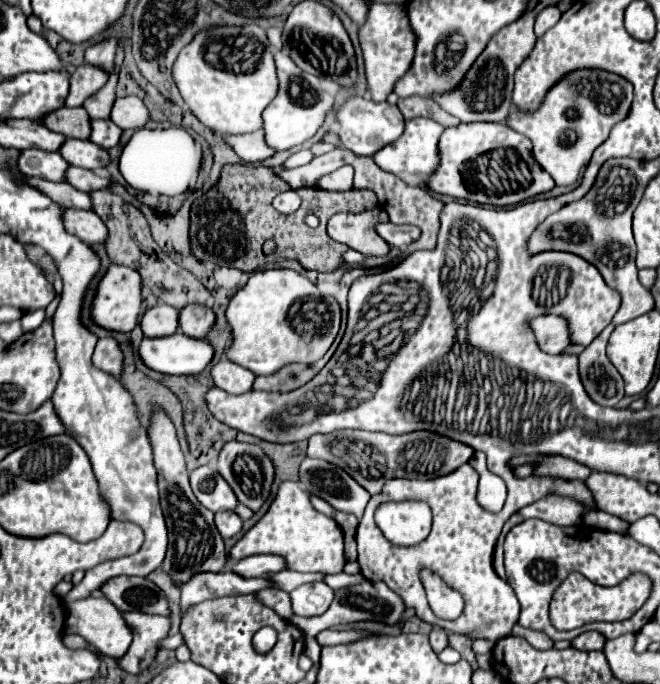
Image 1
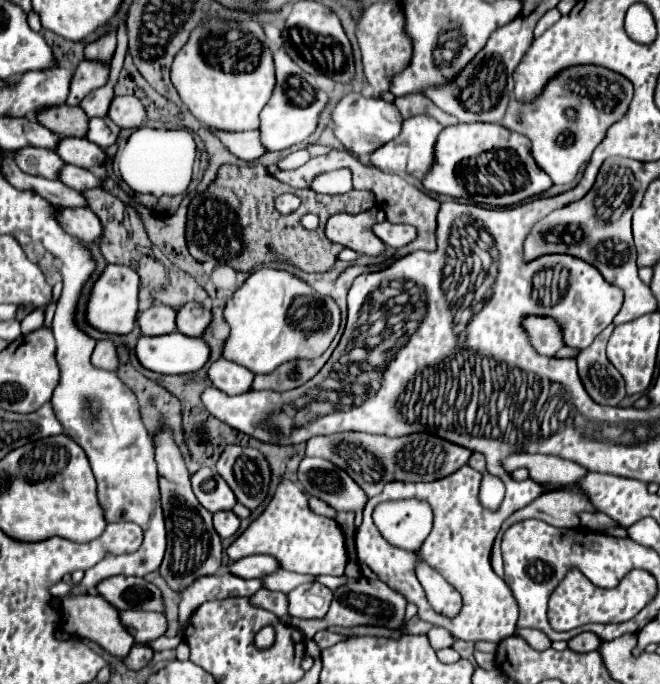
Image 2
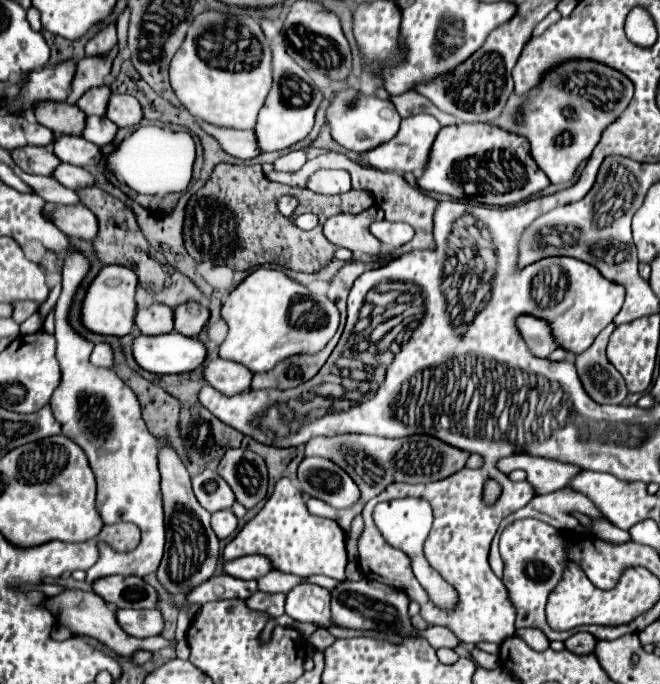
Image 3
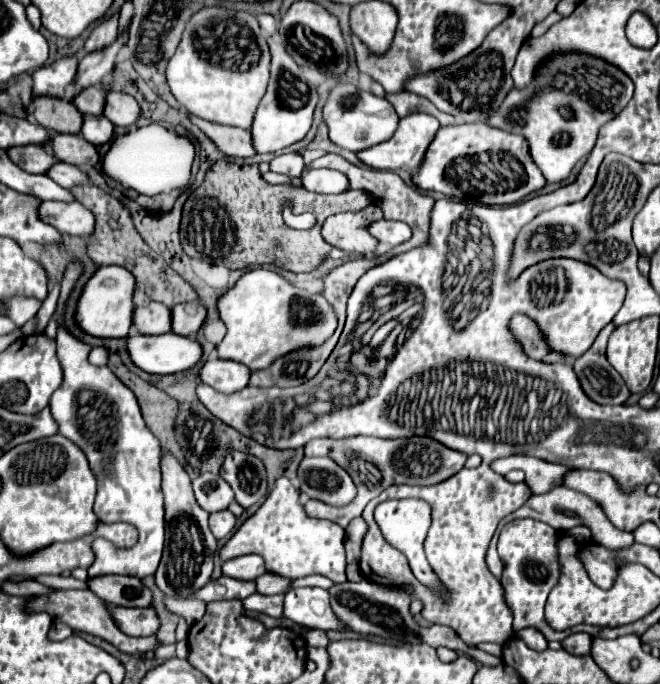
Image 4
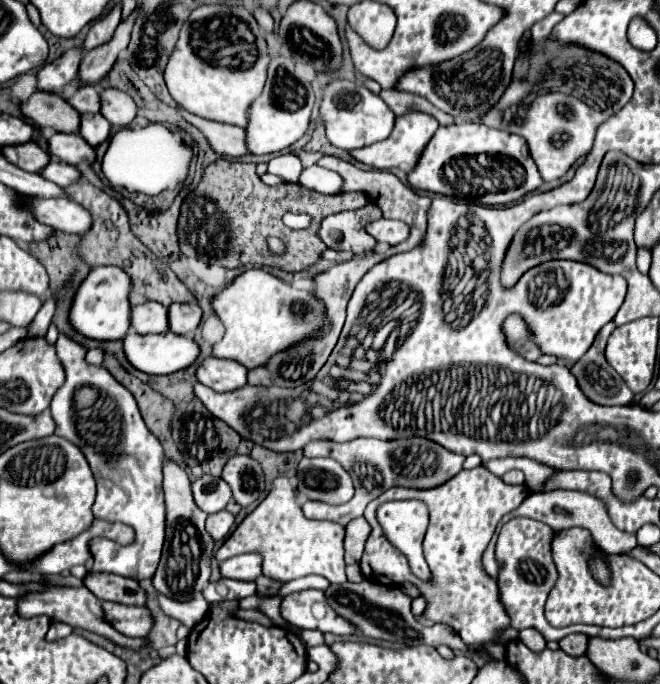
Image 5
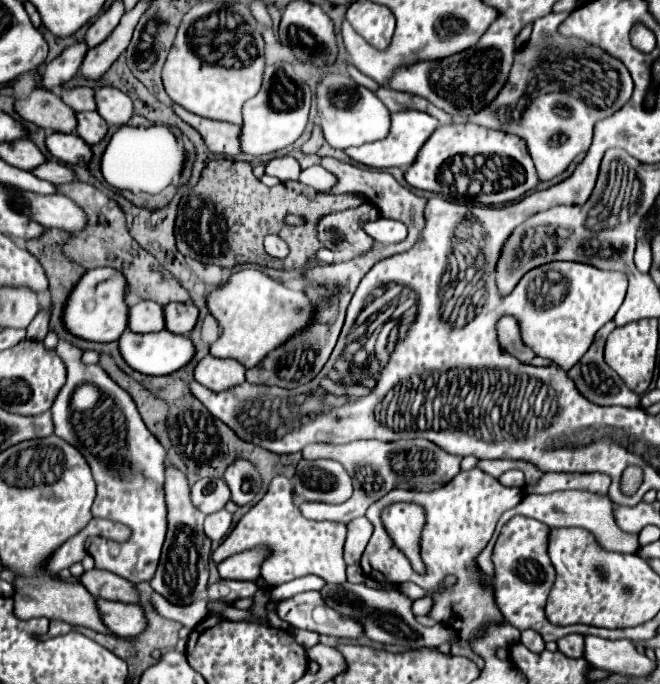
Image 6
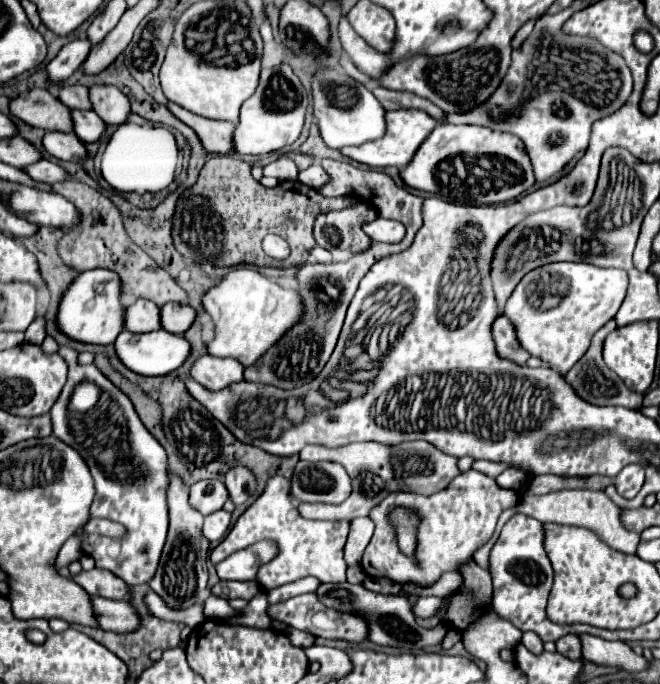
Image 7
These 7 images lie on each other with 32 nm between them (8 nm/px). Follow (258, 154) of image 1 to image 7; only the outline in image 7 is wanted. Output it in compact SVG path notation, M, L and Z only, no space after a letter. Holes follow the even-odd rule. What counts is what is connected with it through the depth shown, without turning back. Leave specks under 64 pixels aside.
M170 102L170 112L180 118L184 124L188 124L202 140L204 148L212 154L232 154L232 130L236 130L236 124L232 122L216 122L210 118L196 116L182 106Z

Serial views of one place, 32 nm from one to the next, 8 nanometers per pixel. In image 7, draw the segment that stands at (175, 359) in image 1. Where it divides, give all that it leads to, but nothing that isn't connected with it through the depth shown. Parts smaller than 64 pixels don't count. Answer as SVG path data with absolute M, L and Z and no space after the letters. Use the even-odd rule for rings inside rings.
M128 330L120 332L120 336L116 338L116 352L120 356L120 360L136 374L142 376L166 376L168 372L174 372L176 368L180 368L188 356L190 356L190 342L184 336L176 336L164 330L156 330L156 332L148 332L148 334L132 334Z

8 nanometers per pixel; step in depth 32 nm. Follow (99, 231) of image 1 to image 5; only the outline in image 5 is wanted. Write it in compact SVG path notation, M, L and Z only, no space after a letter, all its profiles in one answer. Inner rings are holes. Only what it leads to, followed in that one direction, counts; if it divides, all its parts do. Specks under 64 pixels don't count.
M32 198L32 200L34 200L32 210L36 212L36 220L52 226L54 230L82 236L84 232L88 232L88 228L92 228L90 212L84 206L76 204L74 200L66 198L52 198L52 200Z

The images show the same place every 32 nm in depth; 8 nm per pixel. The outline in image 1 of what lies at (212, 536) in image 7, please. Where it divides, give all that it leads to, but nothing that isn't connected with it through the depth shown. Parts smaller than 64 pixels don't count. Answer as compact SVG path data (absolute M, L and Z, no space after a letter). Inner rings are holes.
M216 512L216 528L222 538L232 538L242 530L242 518L236 512Z

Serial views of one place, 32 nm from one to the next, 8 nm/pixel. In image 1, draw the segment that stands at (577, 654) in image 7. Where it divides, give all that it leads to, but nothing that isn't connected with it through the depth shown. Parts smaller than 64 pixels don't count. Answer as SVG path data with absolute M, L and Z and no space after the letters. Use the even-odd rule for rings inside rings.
M584 632L572 640L572 646L580 650L602 650L604 644L606 640L604 636L600 636L600 632Z

